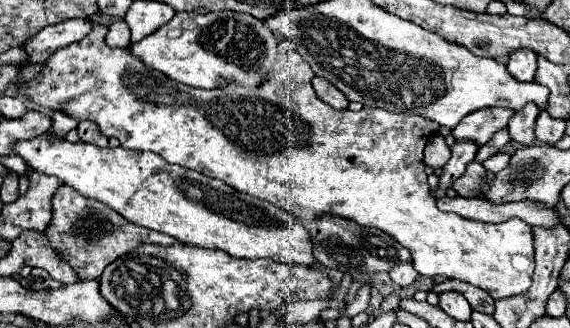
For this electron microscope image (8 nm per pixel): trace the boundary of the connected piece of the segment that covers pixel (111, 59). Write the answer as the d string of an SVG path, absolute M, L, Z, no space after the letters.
M93 24L93 30L75 44L69 44L67 48L57 50L57 54L53 54L53 58L47 60L47 68L43 70L43 74L39 74L35 80L29 80L23 84L23 92L33 98L35 102L49 106L53 110L65 110L69 116L77 118L77 120L93 120L99 130L105 136L115 136L121 146L131 148L131 150L151 150L159 156L163 156L167 162L171 164L179 164L197 172L203 172L211 178L223 180L225 184L229 184L231 188L235 188L237 192L243 194L251 194L257 196L261 200L269 200L271 204L287 210L289 214L297 216L297 218L317 218L321 214L337 214L349 220L359 222L361 226L373 226L379 228L383 232L387 232L391 238L395 238L401 246L405 246L411 256L413 256L413 266L421 276L447 276L447 278L457 278L463 282L469 282L473 286L479 286L481 290L485 290L493 300L501 300L501 298L511 298L511 296L519 296L525 294L525 290L529 290L531 286L531 276L533 276L533 266L535 266L535 248L533 248L533 230L529 224L521 222L519 218L509 218L507 222L501 224L487 224L487 222L477 222L477 220L467 220L461 218L457 214L445 214L441 210L437 210L435 206L435 198L429 190L427 184L427 174L425 174L425 164L423 164L423 148L427 144L427 140L439 130L437 122L429 120L429 118L421 118L421 116L405 116L405 114L391 114L385 112L381 108L363 108L361 112L351 112L351 110L335 110L329 104L325 104L323 100L317 98L313 86L311 86L311 78L315 76L311 66L297 54L297 52L287 52L283 54L283 58L277 62L277 66L273 68L273 74L269 74L269 80L265 80L261 86L255 88L247 88L247 86L237 86L237 82L229 82L223 88L217 90L201 90L201 88L191 88L185 84L179 84L171 78L167 78L165 74L147 68L143 62L139 62L137 58L129 56L127 48L109 48L105 46L103 38L107 34L107 26L103 24Z

